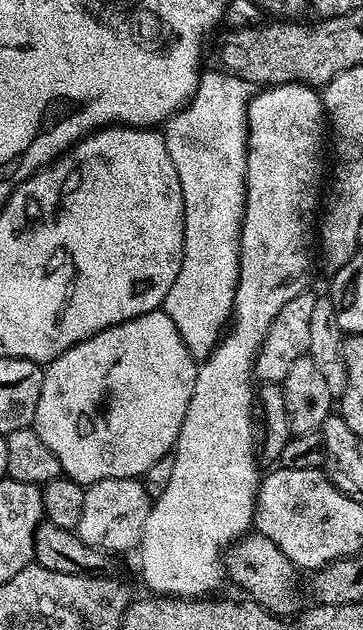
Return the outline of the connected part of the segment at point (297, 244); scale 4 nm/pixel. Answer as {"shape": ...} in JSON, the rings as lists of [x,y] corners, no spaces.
{"shape":[[[299,81],[286,82],[283,84],[272,84],[261,92],[253,93],[252,101],[248,104],[248,155],[246,156],[246,196],[244,197],[244,219],[240,225],[240,279],[236,285],[236,295],[232,305],[234,317],[230,322],[230,329],[217,342],[212,353],[199,363],[196,379],[194,380],[194,396],[190,396],[190,408],[186,408],[186,420],[182,420],[182,428],[178,432],[178,440],[174,447],[176,459],[174,460],[174,472],[170,476],[170,484],[162,496],[155,499],[152,510],[146,516],[144,531],[140,537],[138,555],[140,554],[140,574],[144,582],[149,586],[151,593],[156,596],[171,596],[174,598],[186,598],[189,600],[200,600],[211,590],[220,586],[220,581],[225,581],[224,564],[222,561],[222,548],[227,548],[240,537],[241,534],[249,533],[254,522],[256,512],[256,493],[260,487],[262,477],[261,467],[258,465],[256,443],[254,441],[254,371],[256,368],[256,353],[260,351],[262,340],[278,312],[282,312],[282,304],[294,300],[306,289],[309,289],[308,277],[312,274],[312,252],[314,256],[314,223],[318,218],[318,207],[322,202],[322,183],[326,178],[326,166],[324,170],[324,158],[320,155],[320,149],[326,142],[326,115],[321,95],[313,87],[301,84]]]}

